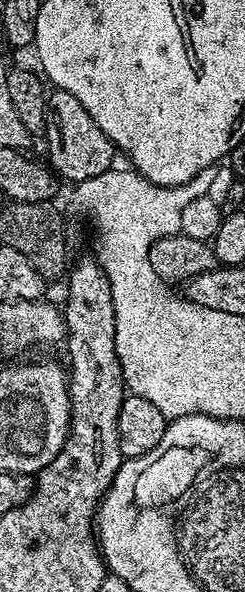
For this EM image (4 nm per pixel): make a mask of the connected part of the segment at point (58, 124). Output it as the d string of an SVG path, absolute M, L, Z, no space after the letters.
M58 90L52 91L47 97L47 111L49 113L45 129L47 152L51 155L50 163L53 165L54 171L64 181L66 181L65 179L71 180L70 182L88 180L97 178L97 174L112 171L113 165L116 163L116 161L114 162L115 156L117 157L115 143L93 120L89 110L85 110L85 106L81 106L81 102L77 102L77 98L73 98L73 94Z

